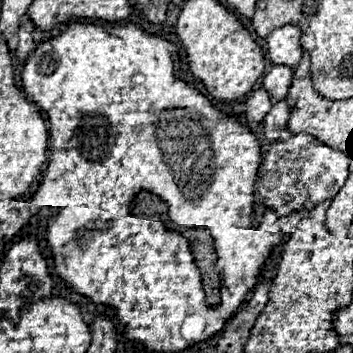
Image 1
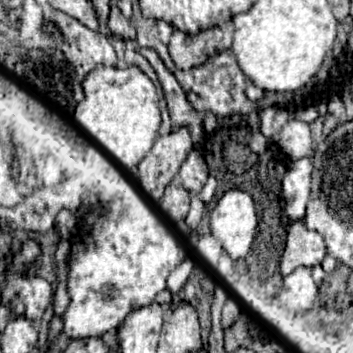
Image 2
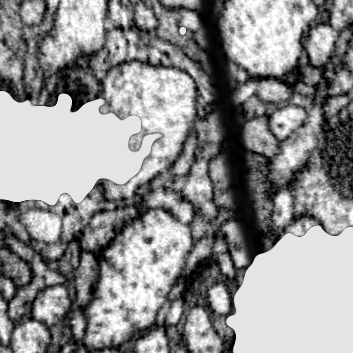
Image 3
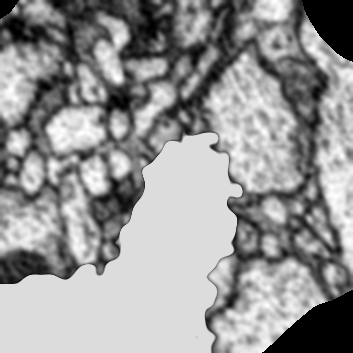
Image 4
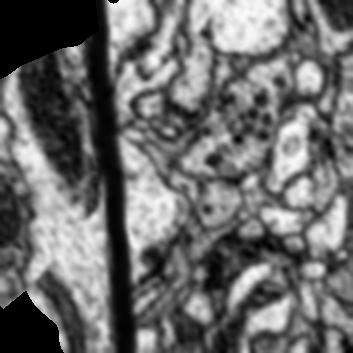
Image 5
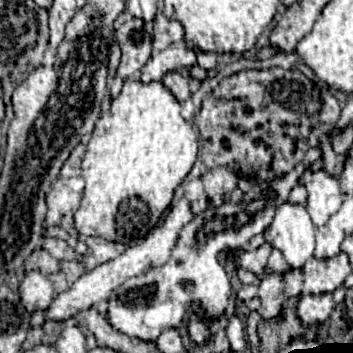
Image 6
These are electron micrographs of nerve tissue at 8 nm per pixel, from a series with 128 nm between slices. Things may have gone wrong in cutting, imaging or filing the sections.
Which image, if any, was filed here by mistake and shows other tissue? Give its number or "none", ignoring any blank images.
1

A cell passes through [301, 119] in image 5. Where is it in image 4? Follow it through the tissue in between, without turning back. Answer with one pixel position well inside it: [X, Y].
[120, 165]

